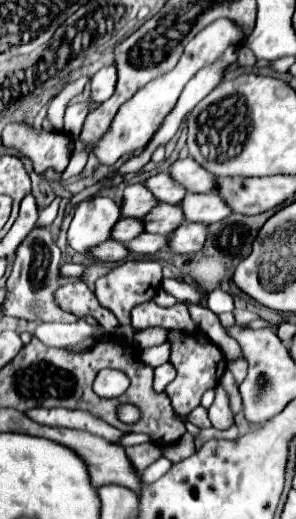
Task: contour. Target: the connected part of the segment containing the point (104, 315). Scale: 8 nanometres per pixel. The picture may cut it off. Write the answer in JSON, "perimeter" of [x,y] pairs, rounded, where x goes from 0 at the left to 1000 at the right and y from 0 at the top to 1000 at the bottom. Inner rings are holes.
{"perimeter":[[[277,539],[209,547],[209,551],[189,559],[182,574],[189,574],[189,582],[209,590],[209,597],[243,601],[243,605],[257,605],[264,613],[284,613],[284,609],[297,609],[297,605],[318,609],[358,640],[385,640],[385,636],[399,632],[392,609],[331,582],[324,566],[318,566]]]}

